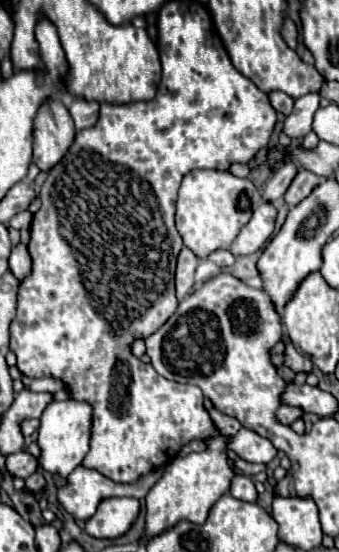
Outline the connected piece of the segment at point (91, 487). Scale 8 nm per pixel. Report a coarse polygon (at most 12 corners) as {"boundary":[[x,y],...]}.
{"boundary":[[85,466],[59,488],[61,506],[89,520],[103,498],[145,498],[161,476],[153,470],[117,484]]}

